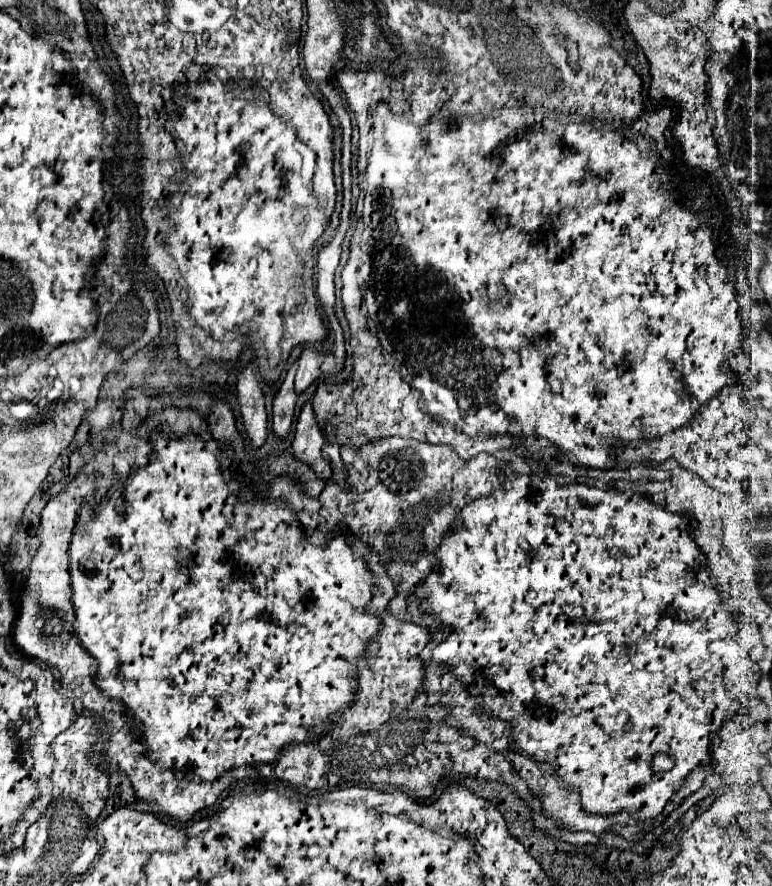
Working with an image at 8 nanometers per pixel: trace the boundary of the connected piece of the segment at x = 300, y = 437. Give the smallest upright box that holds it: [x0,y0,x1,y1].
[292,402,332,480]

